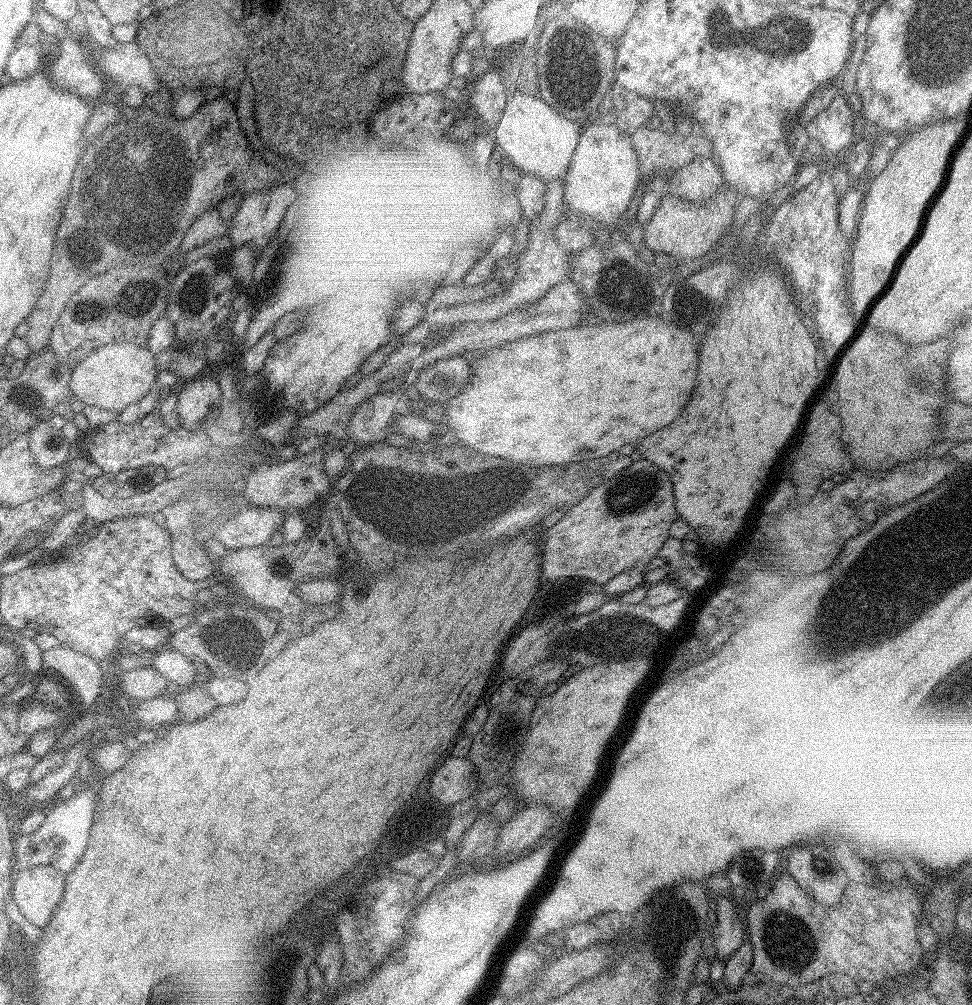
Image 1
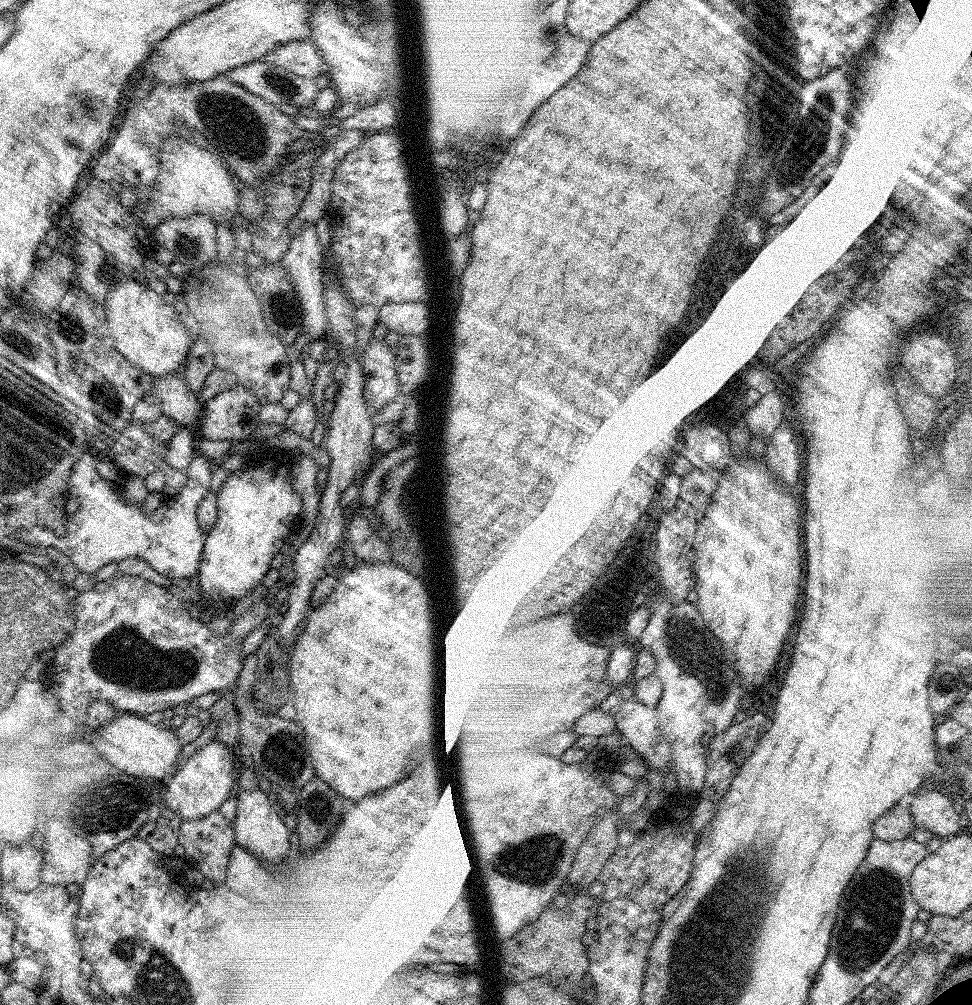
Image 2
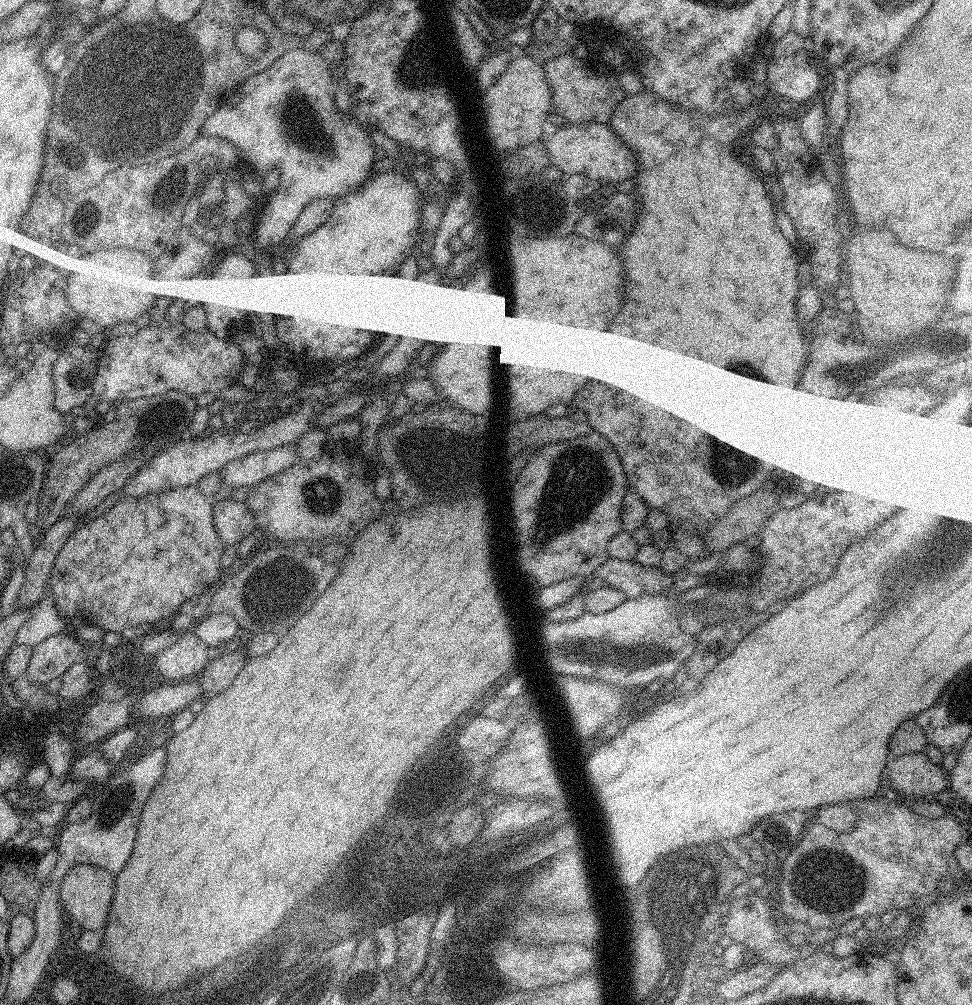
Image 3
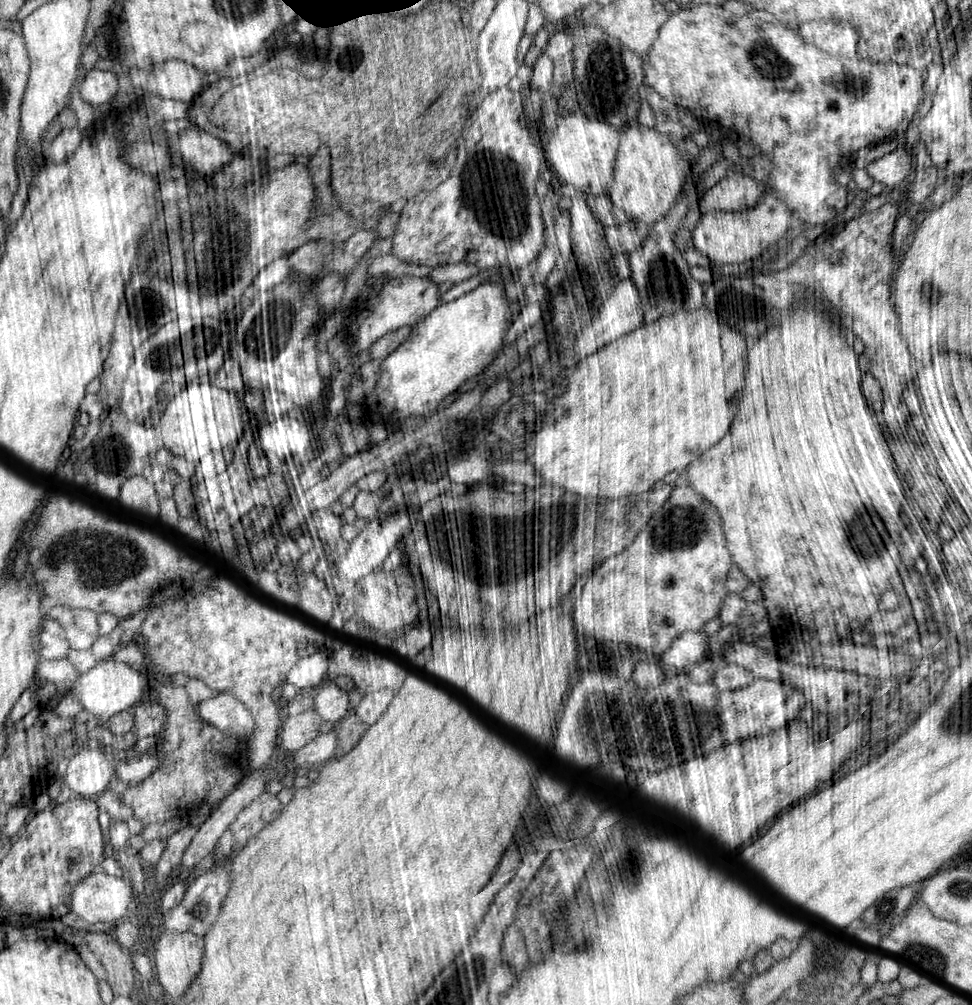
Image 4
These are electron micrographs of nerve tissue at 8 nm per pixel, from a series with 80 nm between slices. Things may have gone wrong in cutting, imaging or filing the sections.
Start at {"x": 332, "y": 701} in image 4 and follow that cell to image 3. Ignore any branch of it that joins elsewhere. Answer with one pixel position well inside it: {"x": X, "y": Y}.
{"x": 216, "y": 631}

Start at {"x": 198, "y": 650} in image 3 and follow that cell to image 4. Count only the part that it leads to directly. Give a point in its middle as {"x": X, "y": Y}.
{"x": 298, "y": 732}

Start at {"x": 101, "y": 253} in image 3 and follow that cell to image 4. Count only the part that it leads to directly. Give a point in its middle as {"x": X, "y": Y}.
{"x": 200, "y": 420}

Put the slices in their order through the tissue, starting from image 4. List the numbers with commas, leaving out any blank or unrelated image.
4, 1, 2, 3

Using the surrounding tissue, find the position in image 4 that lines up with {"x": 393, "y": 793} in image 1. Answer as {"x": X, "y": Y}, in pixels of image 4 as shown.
{"x": 510, "y": 796}

